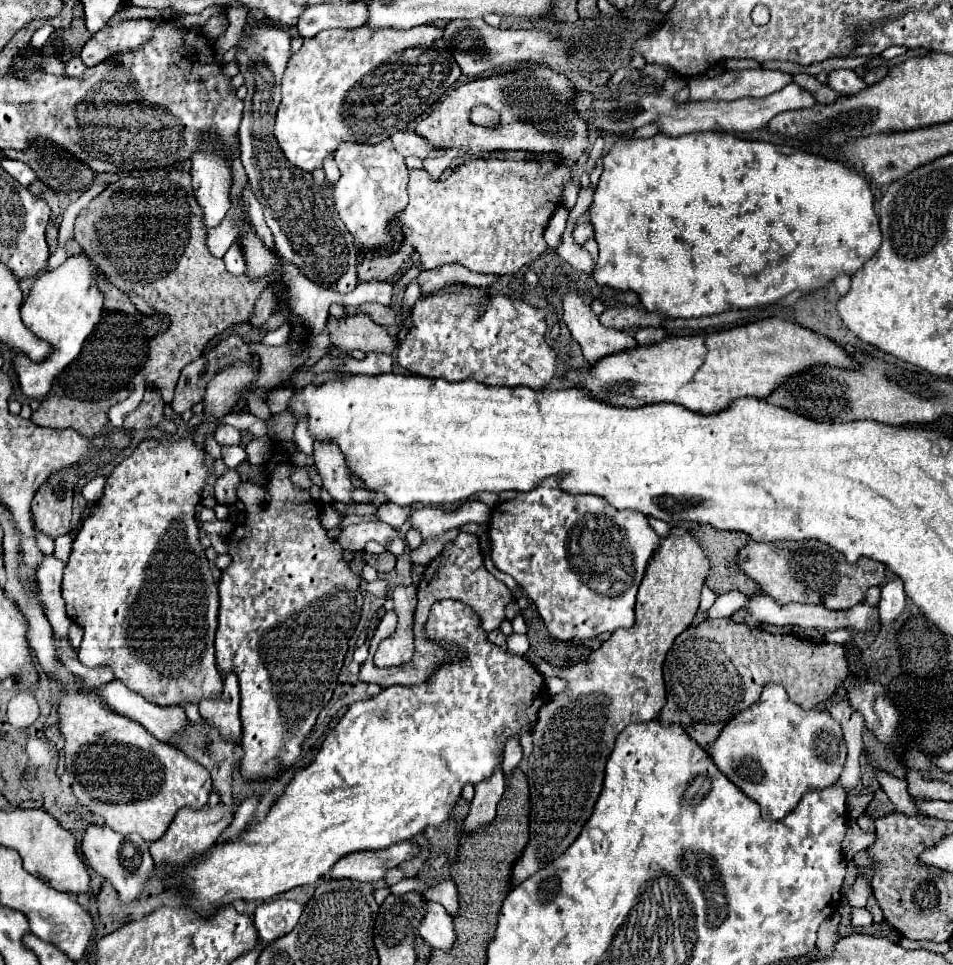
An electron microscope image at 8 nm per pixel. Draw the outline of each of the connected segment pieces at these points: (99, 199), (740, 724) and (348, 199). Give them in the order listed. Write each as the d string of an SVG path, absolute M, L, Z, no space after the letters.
M161 169L157 175L151 175L151 177L143 177L143 179L125 179L123 183L111 183L101 195L97 195L97 197L89 203L89 207L87 207L85 211L79 213L79 217L77 217L77 221L75 221L75 241L81 245L83 253L87 253L87 257L99 267L99 271L109 279L109 283L113 283L119 291L123 291L123 293L131 299L131 303L135 305L135 309L137 309L139 313L143 313L143 315L167 315L167 317L171 319L171 325L169 325L169 328L165 332L149 339L148 359L147 363L145 363L145 369L143 369L143 373L145 373L145 377L147 377L147 383L153 383L153 387L159 389L159 393L163 395L163 401L165 401L165 403L171 403L171 399L173 399L173 391L175 391L177 379L179 379L179 375L181 375L181 369L183 369L187 363L191 363L191 361L195 361L195 359L199 359L199 357L203 355L203 349L205 349L205 345L209 343L209 339L213 339L215 335L223 333L227 327L231 327L231 325L235 325L235 323L249 321L249 317L251 317L251 313L253 313L255 299L261 295L261 291L263 291L265 285L267 285L265 281L249 281L247 275L237 275L237 277L235 277L235 275L227 273L223 259L217 259L217 257L213 257L213 255L209 253L207 243L205 243L205 237L207 237L207 229L205 229L203 223L201 223L201 207L197 205L195 195L193 195L193 189L191 189L191 175L185 173L185 171L175 171L175 169L171 169L171 171Z
M767 683L759 701L753 703L753 707L737 713L723 727L721 735L703 749L713 759L715 767L721 769L725 777L733 779L733 783L761 807L761 817L767 821L783 819L791 809L795 809L807 789L825 789L833 785L841 777L847 759L843 731L841 725L835 723L833 715L829 711L801 709L789 699L785 687L781 687L779 683Z
M385 139L377 145L363 143L341 143L335 153L335 163L339 165L341 177L333 187L335 209L339 219L345 223L353 235L355 245L363 249L391 249L395 239L391 231L391 219L403 211L407 199L409 171L405 157L399 155L391 143Z

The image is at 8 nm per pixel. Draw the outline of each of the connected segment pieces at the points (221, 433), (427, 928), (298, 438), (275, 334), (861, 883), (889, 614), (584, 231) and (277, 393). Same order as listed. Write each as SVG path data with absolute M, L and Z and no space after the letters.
M219 425L215 429L215 441L219 445L239 445L239 431L229 425Z
M425 901L425 917L419 925L419 935L433 947L433 949L451 949L455 945L455 929L453 917L433 901Z
M301 419L301 423L295 427L295 445L299 451L313 455L313 437L309 435L309 427L305 427L305 419Z
M283 325L281 329L267 333L261 343L263 345L269 345L269 347L275 347L275 345L281 345L281 343L287 343L287 341L289 341L289 327Z
M859 875L859 877L857 877L857 881L853 883L853 887L847 891L845 899L847 899L849 907L857 909L857 907L865 907L869 893L871 893L871 889L869 889L869 881L867 881L867 877Z
M897 577L881 587L881 601L879 601L881 623L889 625L893 619L901 615L903 607L905 607L905 589L903 589L903 581Z
M583 223L583 225L577 225L577 227L573 229L573 239L575 239L577 243L585 243L591 235L593 235L593 225L591 225L591 223Z
M280 387L274 390L268 397L267 402L272 414L278 414L288 409L293 389L289 387Z

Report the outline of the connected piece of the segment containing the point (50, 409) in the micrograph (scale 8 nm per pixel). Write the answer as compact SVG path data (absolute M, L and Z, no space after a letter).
M47 397L39 403L37 411L33 411L31 421L39 427L51 429L77 429L87 439L95 439L103 433L107 425L107 411L111 409L111 401L79 401L69 397Z

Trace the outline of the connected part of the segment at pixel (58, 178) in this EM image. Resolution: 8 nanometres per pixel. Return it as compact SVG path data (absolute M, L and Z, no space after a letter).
M45 139L31 143L27 151L11 153L15 153L15 159L27 163L53 191L83 191L95 179L95 171L85 167L85 163L77 157L69 155L69 151L61 151L55 143L45 143Z

